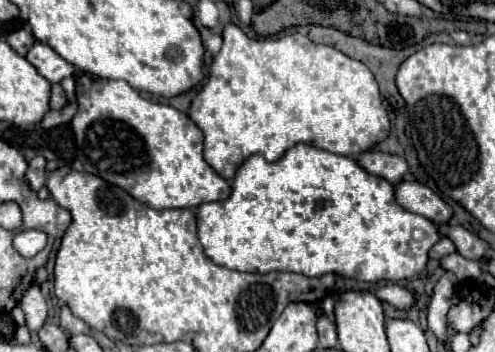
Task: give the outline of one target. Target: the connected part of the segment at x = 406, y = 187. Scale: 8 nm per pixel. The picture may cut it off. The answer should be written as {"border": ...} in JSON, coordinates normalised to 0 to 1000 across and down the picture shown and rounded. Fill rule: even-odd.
{"border":[[[814,509],[810,520],[802,520],[798,565],[814,594],[855,611],[875,634],[903,634],[911,622],[911,588],[846,514]]]}

